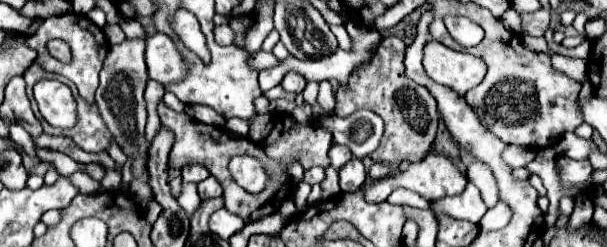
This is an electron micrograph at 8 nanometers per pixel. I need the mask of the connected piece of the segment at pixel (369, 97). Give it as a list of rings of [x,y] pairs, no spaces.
[[[386,37],[370,65],[354,71],[350,75],[348,87],[336,93],[334,111],[338,115],[350,115],[354,113],[354,109],[370,109],[384,119],[384,137],[380,141],[380,147],[370,155],[370,158],[374,162],[388,165],[400,163],[402,159],[412,163],[422,161],[436,137],[440,121],[434,97],[426,91],[426,87],[412,83],[404,75],[404,51],[406,45],[402,39]]]

